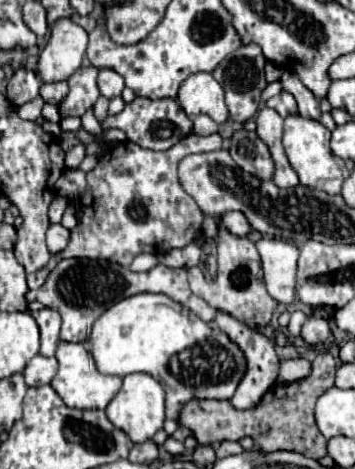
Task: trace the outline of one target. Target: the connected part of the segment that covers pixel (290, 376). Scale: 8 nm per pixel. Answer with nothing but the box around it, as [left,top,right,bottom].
[277,358,311,384]

